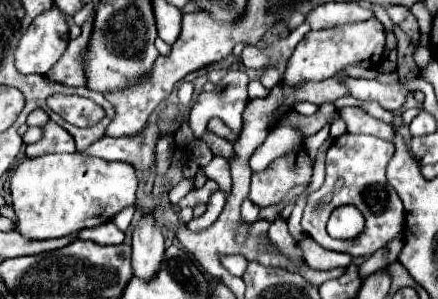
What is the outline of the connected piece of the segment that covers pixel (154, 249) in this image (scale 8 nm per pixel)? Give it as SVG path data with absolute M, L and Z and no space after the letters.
M143 214L139 224L133 230L133 274L149 280L155 276L163 260L163 234L157 226L153 214Z

